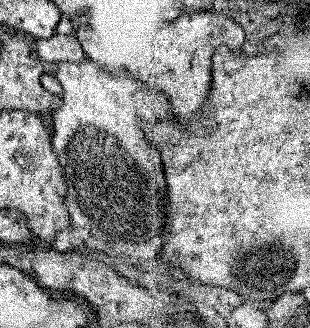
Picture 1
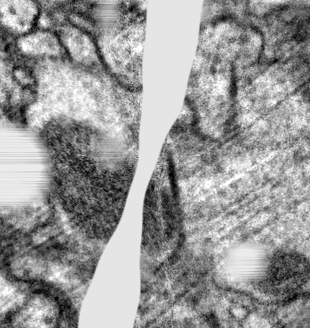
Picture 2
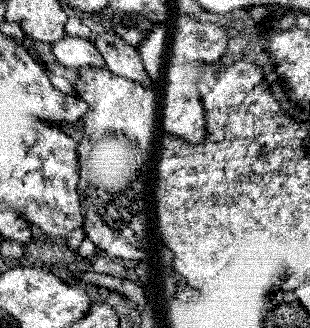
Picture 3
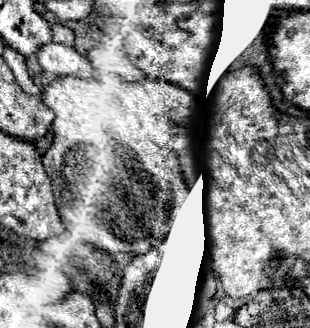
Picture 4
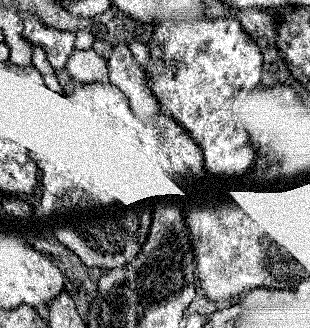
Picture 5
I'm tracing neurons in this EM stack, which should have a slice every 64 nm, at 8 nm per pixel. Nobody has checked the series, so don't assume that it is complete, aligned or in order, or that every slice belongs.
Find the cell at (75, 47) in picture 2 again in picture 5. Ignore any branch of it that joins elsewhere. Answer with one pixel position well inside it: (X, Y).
(123, 73)

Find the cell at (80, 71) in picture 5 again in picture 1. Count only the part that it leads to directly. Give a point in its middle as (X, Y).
(60, 48)

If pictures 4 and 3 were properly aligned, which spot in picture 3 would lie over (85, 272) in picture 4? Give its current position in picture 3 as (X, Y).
(108, 286)

